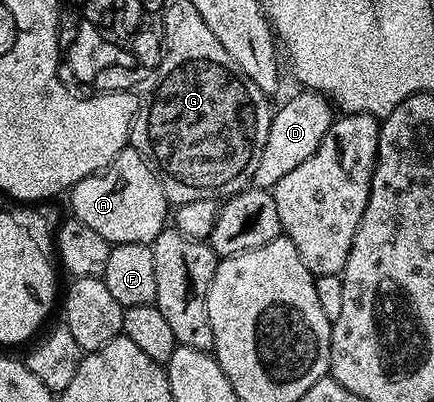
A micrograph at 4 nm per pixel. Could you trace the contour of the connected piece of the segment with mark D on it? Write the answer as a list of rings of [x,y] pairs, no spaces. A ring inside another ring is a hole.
[[[299,90],[296,96],[291,96],[283,105],[274,109],[271,125],[269,126],[269,138],[265,138],[265,150],[261,162],[255,171],[254,187],[274,189],[285,174],[297,170],[305,158],[309,158],[321,146],[321,138],[329,130],[333,119],[333,105],[328,97],[320,92]]]

